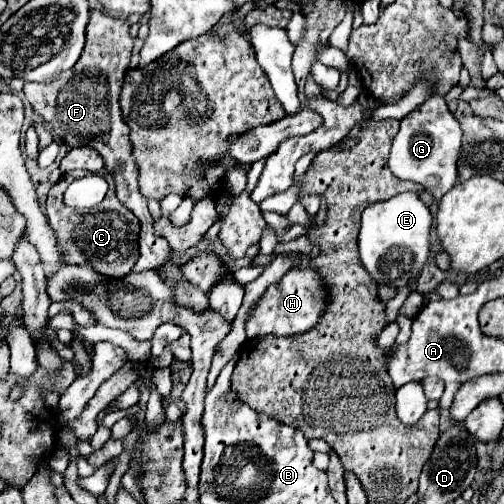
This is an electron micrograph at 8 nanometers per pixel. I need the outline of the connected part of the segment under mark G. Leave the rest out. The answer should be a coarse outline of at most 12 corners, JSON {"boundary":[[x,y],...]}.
{"boundary":[[443,97],[401,119],[389,169],[437,201],[457,183],[461,137]]}

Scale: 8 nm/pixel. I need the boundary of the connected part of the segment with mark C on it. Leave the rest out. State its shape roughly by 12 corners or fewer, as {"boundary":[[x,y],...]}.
{"boundary":[[113,177],[97,207],[79,213],[49,191],[47,217],[67,263],[123,277],[137,261],[139,221],[117,201]]}

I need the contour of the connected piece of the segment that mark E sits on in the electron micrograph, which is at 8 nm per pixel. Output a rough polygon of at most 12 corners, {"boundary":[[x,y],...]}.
{"boundary":[[415,191],[363,211],[361,263],[405,287],[429,261],[431,211]]}

